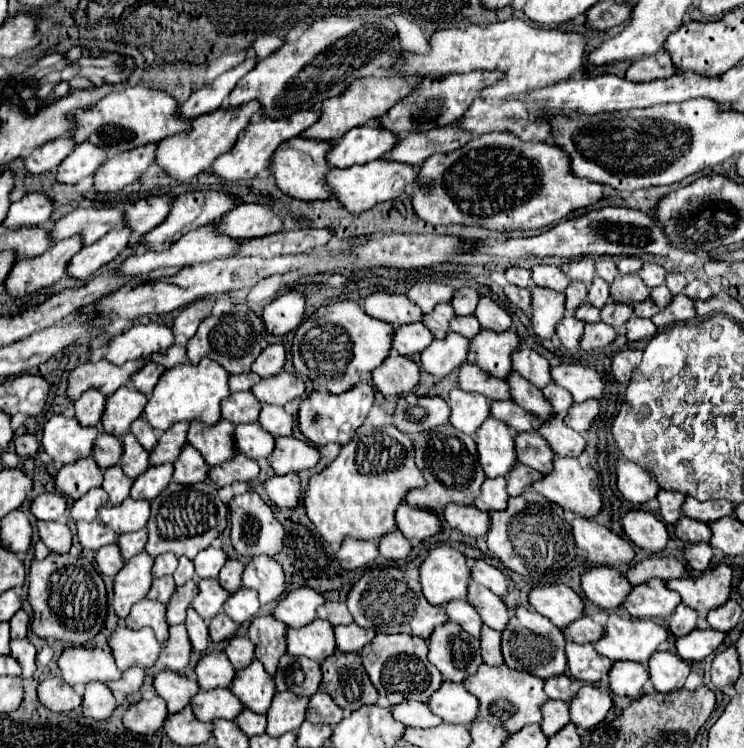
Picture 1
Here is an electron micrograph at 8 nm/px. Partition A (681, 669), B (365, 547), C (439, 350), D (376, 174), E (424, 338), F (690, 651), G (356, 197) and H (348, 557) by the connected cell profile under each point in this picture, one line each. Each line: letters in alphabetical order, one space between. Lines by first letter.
A
B H
C
D G
E
F

